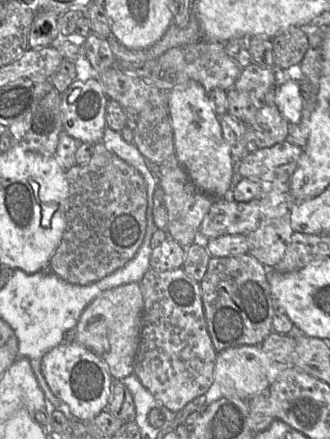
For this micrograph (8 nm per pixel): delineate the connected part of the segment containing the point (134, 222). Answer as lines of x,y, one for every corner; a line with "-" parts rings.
102,141
94,144
90,162
86,165
74,165
66,171
66,177
70,197
67,223
50,263
53,273
64,281
76,285
88,285
123,267
141,247
147,229
147,184
134,167
109,151

